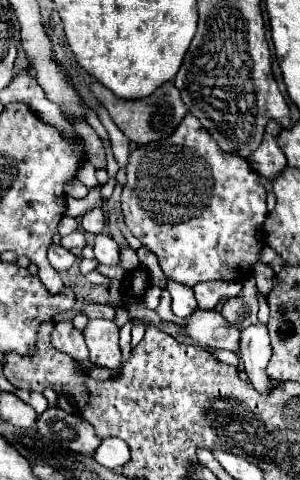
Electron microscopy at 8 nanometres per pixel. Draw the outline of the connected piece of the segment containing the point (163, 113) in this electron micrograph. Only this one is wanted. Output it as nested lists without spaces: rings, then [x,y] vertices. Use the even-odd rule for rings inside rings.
[[[92,83],[92,93],[94,97],[108,109],[110,117],[114,119],[114,123],[120,127],[120,131],[134,143],[138,145],[146,145],[146,143],[152,143],[152,141],[160,141],[160,139],[166,139],[170,137],[176,127],[180,125],[180,121],[188,115],[188,109],[184,107],[182,99],[180,99],[180,93],[176,91],[176,87],[172,83],[164,83],[160,89],[156,89],[150,97],[146,99],[136,99],[136,101],[124,101],[124,99],[118,99],[112,91],[108,91],[104,85],[100,83]]]

